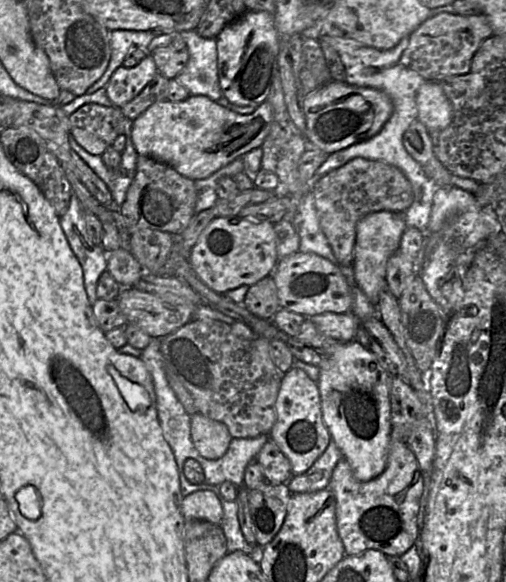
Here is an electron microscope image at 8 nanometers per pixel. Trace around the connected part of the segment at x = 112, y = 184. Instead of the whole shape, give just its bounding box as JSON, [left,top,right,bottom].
[69,135,139,206]

